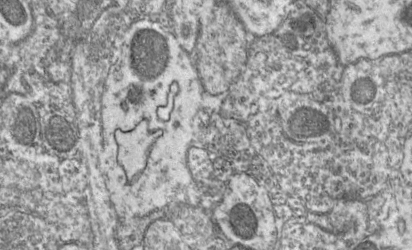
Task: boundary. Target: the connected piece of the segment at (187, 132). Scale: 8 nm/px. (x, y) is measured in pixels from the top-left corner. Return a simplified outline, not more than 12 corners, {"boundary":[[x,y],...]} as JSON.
{"boundary":[[172,30],[116,38],[99,167],[120,221],[199,206],[204,92]]}

